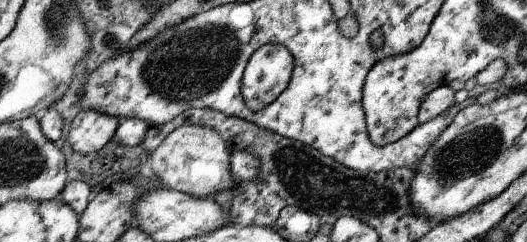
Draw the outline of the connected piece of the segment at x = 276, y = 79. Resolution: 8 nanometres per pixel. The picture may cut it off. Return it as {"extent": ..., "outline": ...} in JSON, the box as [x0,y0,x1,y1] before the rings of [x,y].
{"extent":[242,44,295,112],"outline":[[[266,44],[256,50],[245,67],[242,95],[254,112],[264,111],[292,81],[295,61],[289,48]]]}

